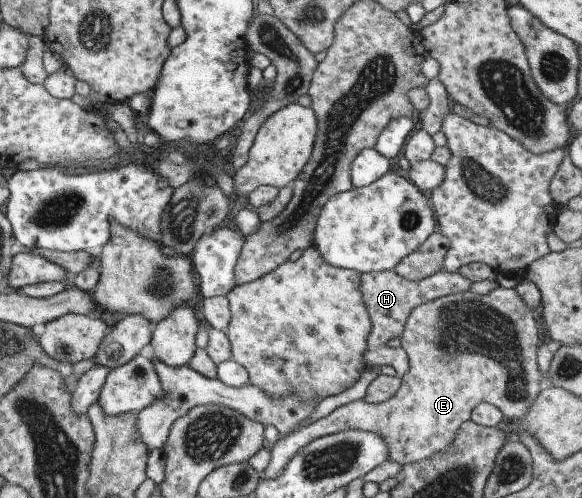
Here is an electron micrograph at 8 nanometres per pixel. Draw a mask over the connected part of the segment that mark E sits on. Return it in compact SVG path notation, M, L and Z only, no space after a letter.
M500 286L484 295L465 291L416 306L408 314L399 337L400 347L407 355L408 369L400 378L397 392L382 403L358 399L339 406L312 424L279 438L270 450L270 461L260 473L260 478L276 478L285 463L302 446L316 438L341 431L359 429L379 435L386 444L386 460L406 465L430 457L433 453L448 451L456 430L462 422L470 420L471 409L479 402L493 404L503 417L513 421L521 418L544 385L536 363L537 327L532 313L517 291Z

